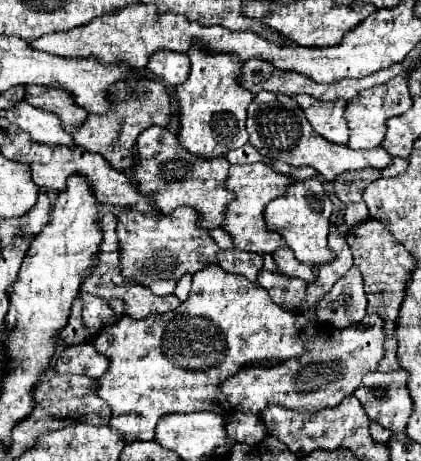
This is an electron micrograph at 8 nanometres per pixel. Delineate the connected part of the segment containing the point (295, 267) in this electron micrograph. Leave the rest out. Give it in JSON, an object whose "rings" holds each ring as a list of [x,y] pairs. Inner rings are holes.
{"rings":[[[284,244],[280,250],[278,250],[278,254],[274,256],[274,262],[278,264],[278,268],[284,272],[284,274],[288,274],[288,276],[292,276],[292,278],[300,278],[300,280],[304,280],[304,282],[316,282],[316,274],[314,274],[314,270],[312,272],[306,272],[308,268],[306,268],[306,264],[304,262],[300,262],[300,260],[296,260],[296,256],[294,256],[294,252]]]}

